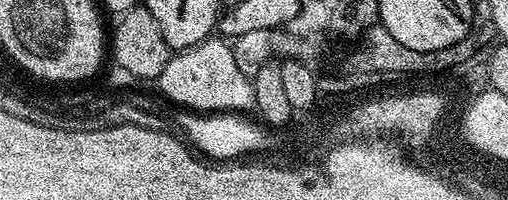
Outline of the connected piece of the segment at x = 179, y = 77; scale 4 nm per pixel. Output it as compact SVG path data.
M212 36L193 47L180 49L170 55L155 86L173 104L198 113L248 113L256 102L253 81L239 66L235 66L232 45L222 37Z

